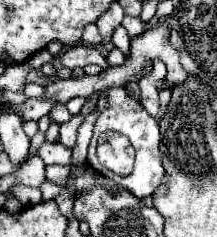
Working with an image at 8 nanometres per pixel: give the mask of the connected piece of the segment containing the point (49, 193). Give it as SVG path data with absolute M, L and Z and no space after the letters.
M44 180L42 184L40 184L40 192L42 192L42 198L48 202L48 200L54 200L58 194L60 194L60 190L62 190L62 186L56 186L56 184L52 184L52 182L48 182L48 180Z

